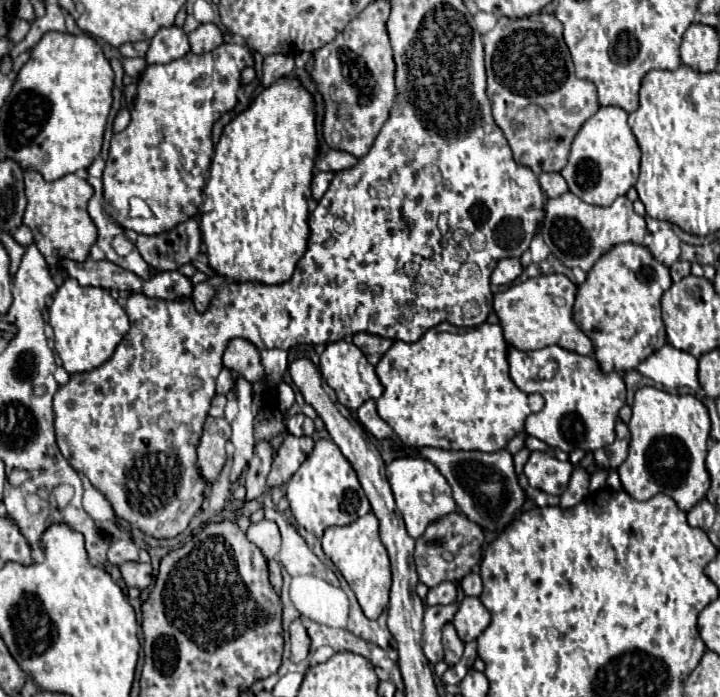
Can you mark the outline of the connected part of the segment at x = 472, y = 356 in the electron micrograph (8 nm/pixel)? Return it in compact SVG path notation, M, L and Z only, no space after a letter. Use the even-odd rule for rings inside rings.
M485 322L483 326L465 332L437 332L427 330L417 342L395 342L375 366L383 384L383 394L377 400L377 412L393 428L399 440L411 448L441 448L441 450L479 450L497 452L507 446L511 438L525 430L525 418L539 412L545 402L539 394L521 392L511 376L507 362L507 342L499 324Z

